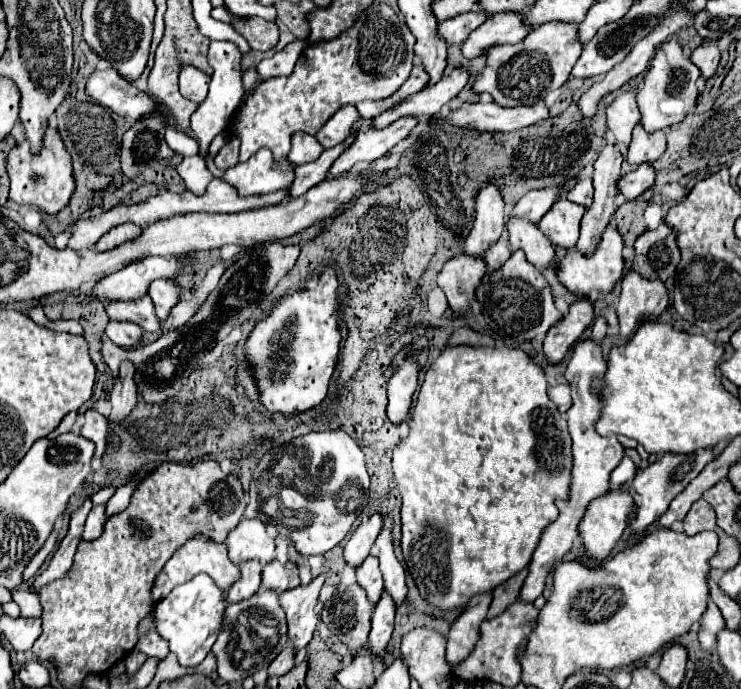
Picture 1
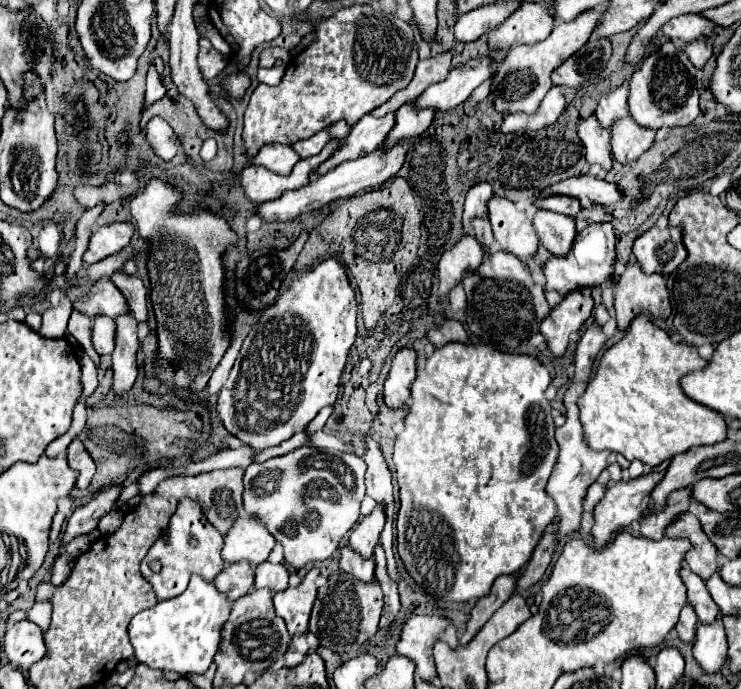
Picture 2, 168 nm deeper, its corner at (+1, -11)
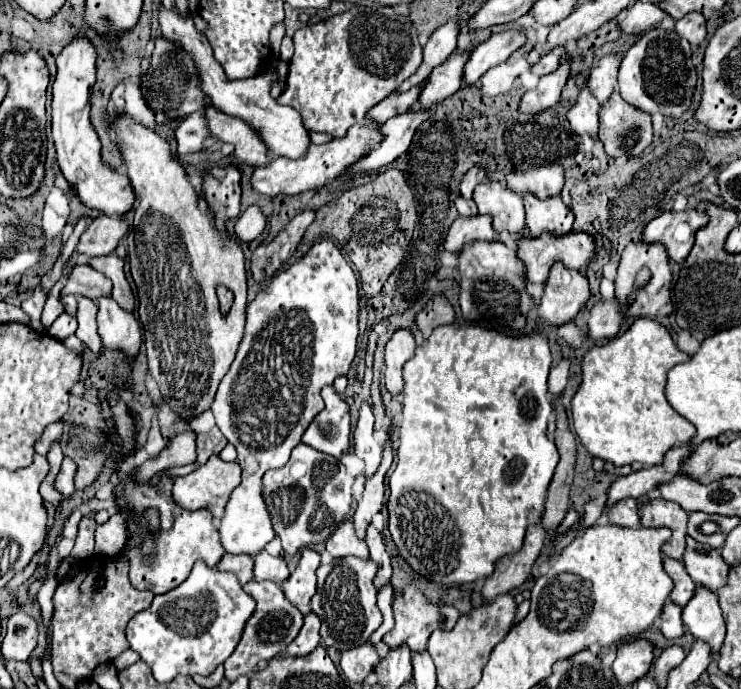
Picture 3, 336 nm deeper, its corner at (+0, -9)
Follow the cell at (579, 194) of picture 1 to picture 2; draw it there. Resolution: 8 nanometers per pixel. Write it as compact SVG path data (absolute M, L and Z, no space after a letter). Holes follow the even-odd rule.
M553 195L549 199L543 199L543 201L533 201L539 209L549 209L549 211L557 211L557 213L563 213L563 215L569 215L569 217L577 217L579 211L581 211L581 203L575 199L575 197L565 197L565 195Z

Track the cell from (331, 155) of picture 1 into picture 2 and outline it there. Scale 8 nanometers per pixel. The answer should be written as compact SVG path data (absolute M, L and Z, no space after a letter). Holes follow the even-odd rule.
M389 113L381 119L365 115L341 141L341 147L313 171L313 177L325 175L333 167L337 167L337 163L345 163L373 153L377 147L381 147L381 141L385 139L385 135L391 131L393 125L395 125L395 113Z

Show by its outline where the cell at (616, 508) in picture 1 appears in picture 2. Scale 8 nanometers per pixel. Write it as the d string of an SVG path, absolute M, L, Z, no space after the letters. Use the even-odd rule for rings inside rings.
M663 471L659 473L649 473L647 477L637 477L637 479L629 479L629 481L619 481L615 485L611 485L605 493L605 497L595 505L595 523L591 529L595 547L605 547L613 535L617 535L621 529L629 527L631 523L639 521L639 517L643 515L645 509L649 509L651 503L651 491L657 485L657 481L661 479Z

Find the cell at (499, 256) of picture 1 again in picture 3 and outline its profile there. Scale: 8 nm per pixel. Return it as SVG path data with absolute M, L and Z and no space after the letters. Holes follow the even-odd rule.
M456 197L456 199L454 199L454 203L456 203L456 209L458 209L458 213L460 213L460 215L464 215L464 217L470 217L470 215L478 213L478 209L476 209L476 205L474 205L474 201L472 201L472 199Z

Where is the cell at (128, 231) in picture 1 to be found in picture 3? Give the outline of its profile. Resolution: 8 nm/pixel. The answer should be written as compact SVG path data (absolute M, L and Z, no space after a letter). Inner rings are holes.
M98 215L80 235L76 251L86 253L90 257L110 255L110 253L114 253L116 245L126 235L126 231L128 231L128 223L122 217Z

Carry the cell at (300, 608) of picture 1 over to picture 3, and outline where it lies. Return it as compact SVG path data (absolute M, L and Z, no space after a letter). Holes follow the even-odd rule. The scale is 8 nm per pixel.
M302 549L296 569L290 573L286 581L282 581L282 591L304 615L310 613L310 599L316 589L318 565L320 565L320 555L312 549Z

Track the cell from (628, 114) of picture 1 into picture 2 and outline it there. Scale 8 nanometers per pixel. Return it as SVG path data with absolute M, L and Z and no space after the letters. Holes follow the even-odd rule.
M621 85L621 87L617 87L615 91L611 91L609 95L605 95L605 97L599 99L595 117L599 119L599 123L601 123L603 129L611 131L611 127L613 127L615 121L629 117L627 99L629 99L629 89L627 89L627 85Z

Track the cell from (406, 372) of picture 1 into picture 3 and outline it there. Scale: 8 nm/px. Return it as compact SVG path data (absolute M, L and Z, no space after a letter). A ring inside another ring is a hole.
M396 329L384 347L384 385L392 395L402 391L402 367L414 355L416 343L410 329Z

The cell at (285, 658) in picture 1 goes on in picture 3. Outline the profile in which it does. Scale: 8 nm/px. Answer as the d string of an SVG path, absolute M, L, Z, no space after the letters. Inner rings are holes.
M310 611L304 617L304 625L298 633L298 637L286 647L288 655L308 655L320 645L320 621L316 615Z

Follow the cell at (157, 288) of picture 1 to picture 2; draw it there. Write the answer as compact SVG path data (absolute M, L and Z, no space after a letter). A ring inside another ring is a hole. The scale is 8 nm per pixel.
M121 271L113 275L111 281L121 289L121 293L125 293L125 299L129 299L131 315L145 323L149 319L149 291L145 289L141 277L129 277Z

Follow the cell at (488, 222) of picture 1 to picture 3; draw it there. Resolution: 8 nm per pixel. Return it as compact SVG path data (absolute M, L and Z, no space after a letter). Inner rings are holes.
M474 165L460 181L460 195L464 195L466 199L472 199L472 191L478 183L482 183L486 179L486 171L480 165Z

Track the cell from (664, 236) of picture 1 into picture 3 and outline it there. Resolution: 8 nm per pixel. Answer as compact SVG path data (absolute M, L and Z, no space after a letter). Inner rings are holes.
M696 209L666 211L644 227L644 241L646 243L660 241L662 245L666 245L670 259L680 263L688 257L694 245L696 231L702 229L706 223L708 215Z

